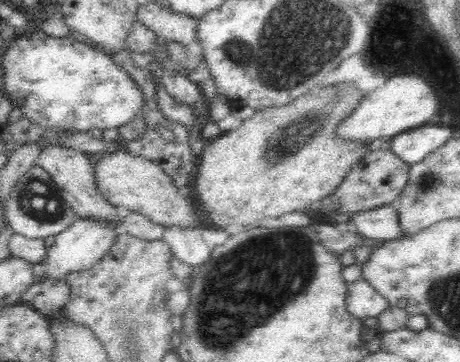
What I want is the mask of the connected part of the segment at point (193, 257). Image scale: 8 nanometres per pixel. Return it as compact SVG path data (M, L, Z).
M168 225L164 228L161 237L183 264L193 267L202 265L210 257L210 247L202 240L200 227L180 227L179 225Z

